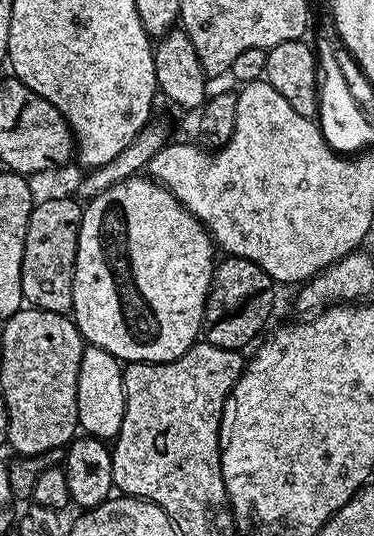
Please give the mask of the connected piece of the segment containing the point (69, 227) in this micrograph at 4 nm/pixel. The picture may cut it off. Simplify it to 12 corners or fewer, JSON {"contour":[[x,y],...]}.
{"contour":[[38,201],[23,244],[21,296],[68,315],[83,206]]}

